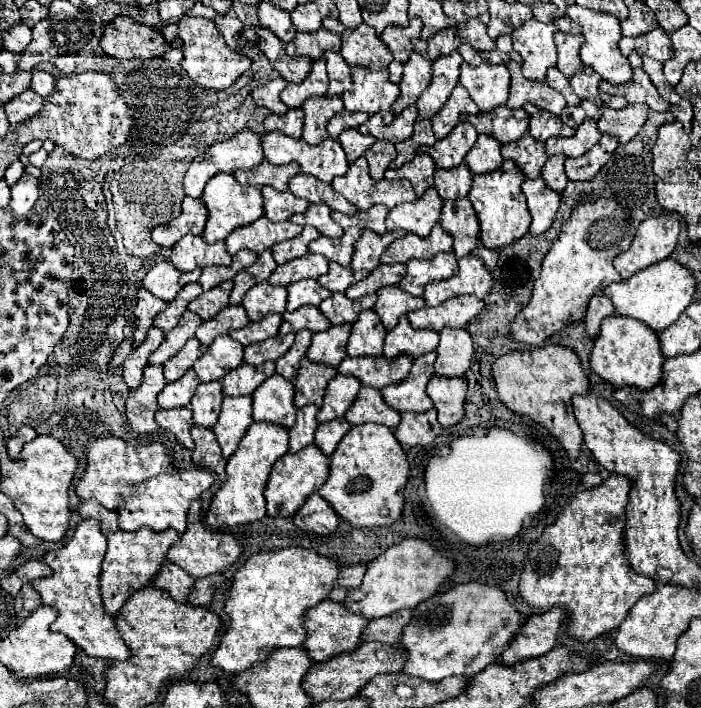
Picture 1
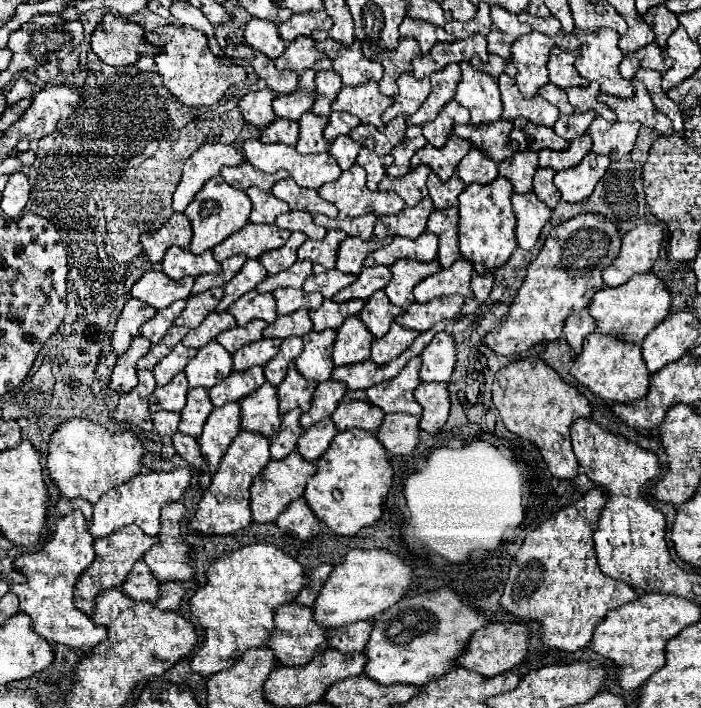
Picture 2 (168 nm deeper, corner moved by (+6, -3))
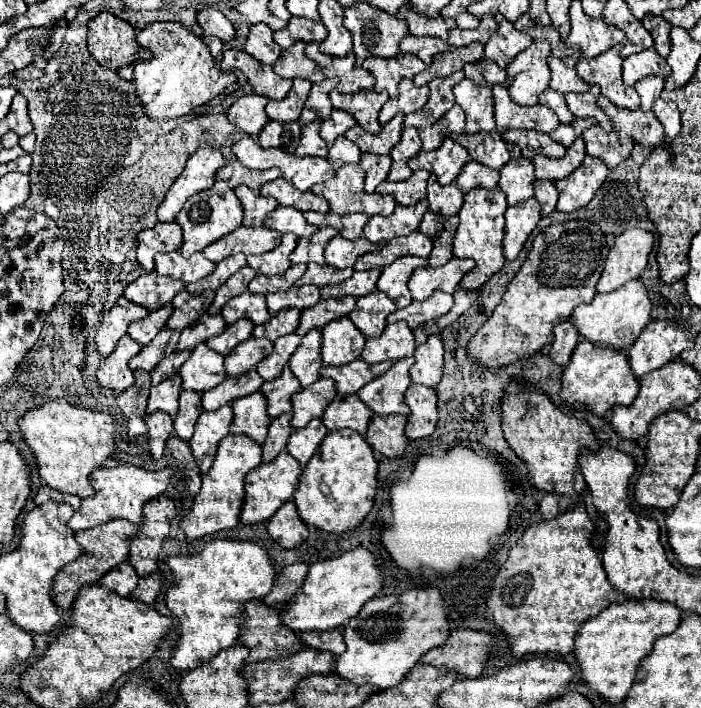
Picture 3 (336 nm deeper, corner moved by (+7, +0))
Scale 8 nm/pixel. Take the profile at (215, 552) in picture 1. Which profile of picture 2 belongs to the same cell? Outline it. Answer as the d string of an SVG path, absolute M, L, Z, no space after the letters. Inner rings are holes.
M172 502L162 508L162 530L158 542L146 550L142 560L150 572L160 580L188 580L194 576L194 564L190 560L190 548L184 544L178 524L184 516L184 504Z

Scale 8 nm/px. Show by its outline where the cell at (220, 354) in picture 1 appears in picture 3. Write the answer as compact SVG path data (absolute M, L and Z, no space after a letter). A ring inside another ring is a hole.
M205 343L191 351L191 357L185 361L185 365L181 365L179 375L183 379L183 389L199 393L213 389L227 377L223 357L217 351L211 351Z

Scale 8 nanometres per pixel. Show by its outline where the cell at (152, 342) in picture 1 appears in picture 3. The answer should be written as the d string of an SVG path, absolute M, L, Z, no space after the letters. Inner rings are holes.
M125 335L119 341L119 345L115 347L115 351L101 361L101 367L97 369L97 381L99 381L99 385L107 387L107 389L113 389L115 393L119 393L121 389L131 387L133 381L135 381L135 375L127 367L127 363L139 351L141 351L141 345L135 343L129 335Z

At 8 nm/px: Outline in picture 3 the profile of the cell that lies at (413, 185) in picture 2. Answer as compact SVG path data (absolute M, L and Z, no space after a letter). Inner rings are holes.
M419 169L419 171L415 171L415 173L413 173L409 179L405 179L405 181L397 181L397 183L383 181L383 183L377 187L377 193L381 193L381 195L389 193L389 195L393 195L399 205L415 205L415 203L419 203L421 199L425 199L427 179L429 179L429 171Z

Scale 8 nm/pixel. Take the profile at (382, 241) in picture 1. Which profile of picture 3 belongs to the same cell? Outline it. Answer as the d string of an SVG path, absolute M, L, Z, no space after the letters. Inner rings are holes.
M341 235L333 237L329 241L329 245L325 247L325 259L327 259L327 265L331 267L337 267L337 269L345 269L345 267L353 267L355 261L363 255L363 253L369 253L369 251L379 251L385 243L377 243L373 245L369 239L361 237L361 239L355 239L355 241L349 241Z

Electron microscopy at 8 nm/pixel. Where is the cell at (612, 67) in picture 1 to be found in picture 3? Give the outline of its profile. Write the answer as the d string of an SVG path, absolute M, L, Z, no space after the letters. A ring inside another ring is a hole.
M611 47L609 51L587 59L581 57L577 63L579 77L589 85L599 85L601 95L605 95L611 103L625 109L637 109L639 107L639 95L633 87L627 87L621 79L621 55L619 47Z

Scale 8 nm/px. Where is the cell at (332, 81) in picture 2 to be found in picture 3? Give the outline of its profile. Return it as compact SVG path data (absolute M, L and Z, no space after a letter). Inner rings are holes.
M323 79L321 83L313 83L303 113L299 117L301 125L307 125L311 121L323 121L331 115L333 107L329 101L329 91L333 91L335 87L337 87L337 79Z

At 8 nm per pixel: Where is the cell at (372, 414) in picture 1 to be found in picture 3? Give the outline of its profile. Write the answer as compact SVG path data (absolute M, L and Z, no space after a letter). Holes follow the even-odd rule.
M345 395L345 397L335 397L331 405L323 413L323 423L327 429L355 429L361 435L367 431L367 425L373 417L373 411L357 397L357 395Z

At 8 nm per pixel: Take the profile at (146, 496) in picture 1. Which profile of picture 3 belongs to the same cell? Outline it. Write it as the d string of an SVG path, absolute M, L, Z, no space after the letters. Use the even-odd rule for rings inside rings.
M117 465L117 467L101 467L93 475L93 487L95 495L89 499L83 499L81 509L69 519L69 527L73 531L85 531L97 525L103 525L111 519L127 519L135 525L141 525L143 519L143 507L157 495L163 495L171 483L171 477L177 473L175 467L159 469L159 471L145 471L135 465Z

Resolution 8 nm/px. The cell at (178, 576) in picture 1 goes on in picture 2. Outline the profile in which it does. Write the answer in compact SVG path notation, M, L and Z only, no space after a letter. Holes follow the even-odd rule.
M136 562L134 570L130 570L130 578L122 584L122 592L132 600L156 602L160 596L160 582L152 576L144 562Z

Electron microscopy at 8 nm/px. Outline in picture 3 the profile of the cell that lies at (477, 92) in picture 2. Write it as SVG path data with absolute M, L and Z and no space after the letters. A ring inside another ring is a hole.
M465 77L461 83L455 85L455 99L467 115L465 133L495 131L493 95L489 85L477 85L473 79Z

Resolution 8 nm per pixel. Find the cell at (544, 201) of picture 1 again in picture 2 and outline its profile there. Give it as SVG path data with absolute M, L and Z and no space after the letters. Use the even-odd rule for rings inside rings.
M534 192L528 194L512 194L512 208L516 216L516 242L520 248L530 250L542 226L548 222L552 210L536 198Z

